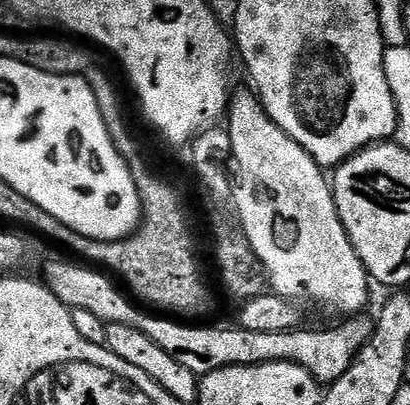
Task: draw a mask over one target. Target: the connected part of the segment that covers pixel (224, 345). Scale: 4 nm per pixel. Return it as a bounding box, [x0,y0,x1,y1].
[43,263,374,385]

